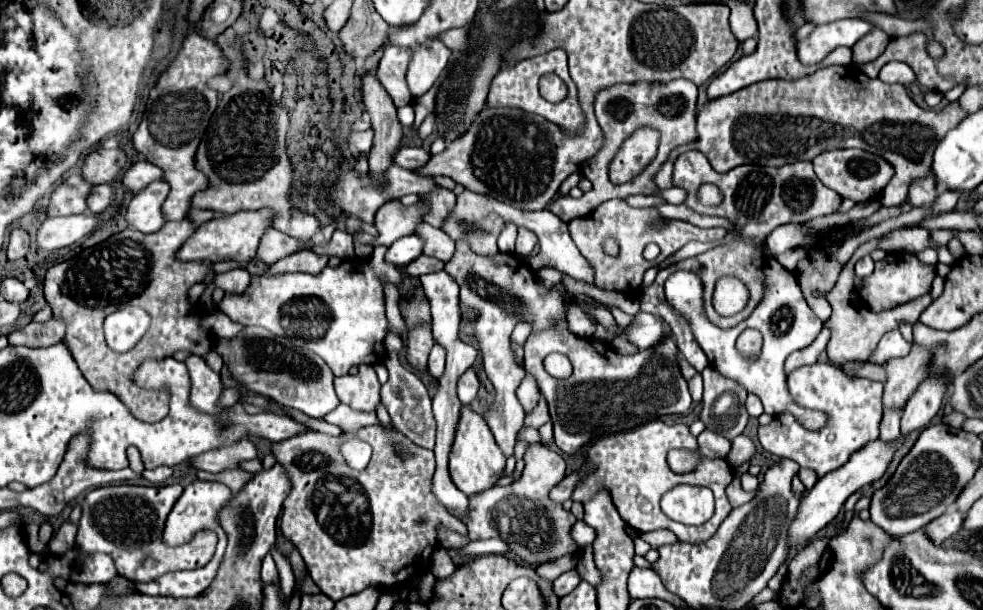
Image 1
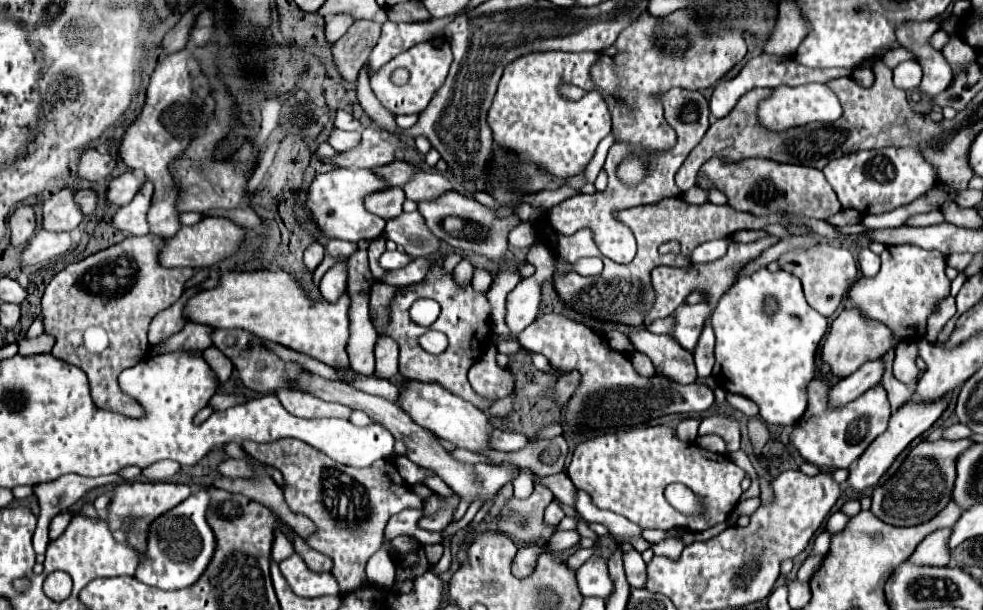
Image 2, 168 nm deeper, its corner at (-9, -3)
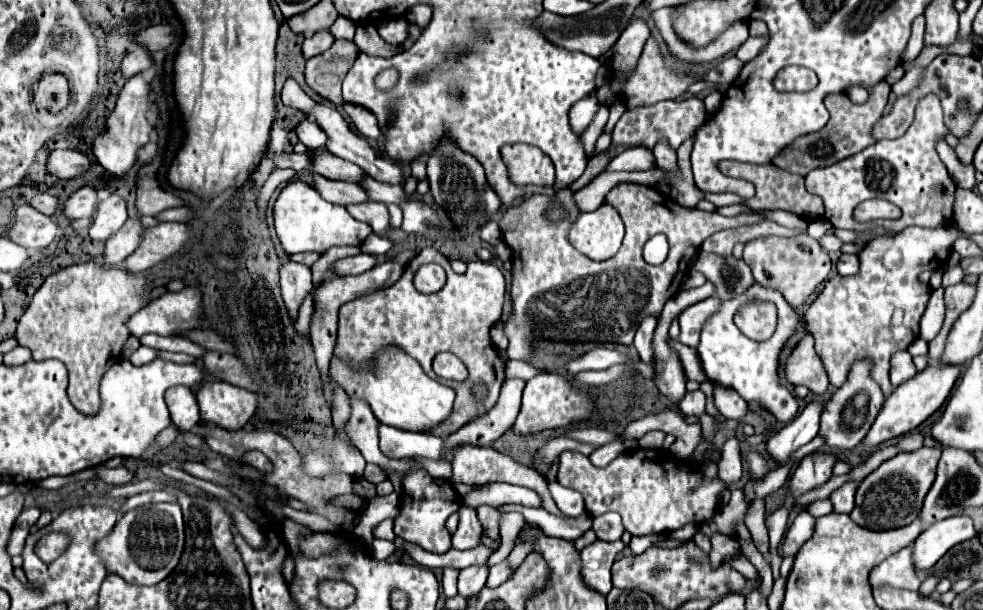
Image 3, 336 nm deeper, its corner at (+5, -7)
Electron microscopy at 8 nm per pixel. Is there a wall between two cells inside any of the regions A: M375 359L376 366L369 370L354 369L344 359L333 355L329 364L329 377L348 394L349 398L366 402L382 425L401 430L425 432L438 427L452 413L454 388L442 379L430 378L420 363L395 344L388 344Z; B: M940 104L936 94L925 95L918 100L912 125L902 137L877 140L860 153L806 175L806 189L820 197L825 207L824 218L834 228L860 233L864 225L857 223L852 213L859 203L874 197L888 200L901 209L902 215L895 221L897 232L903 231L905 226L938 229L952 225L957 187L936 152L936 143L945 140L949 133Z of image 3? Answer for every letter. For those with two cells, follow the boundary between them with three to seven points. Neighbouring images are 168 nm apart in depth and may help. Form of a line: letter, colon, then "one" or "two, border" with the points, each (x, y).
A: one
B: one

